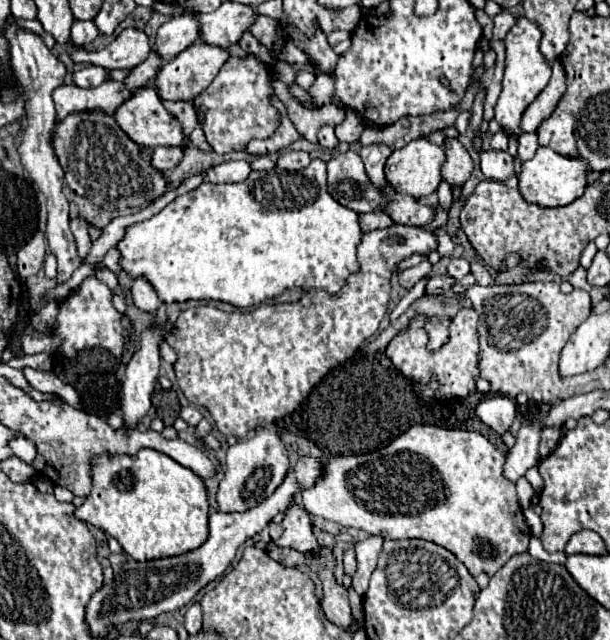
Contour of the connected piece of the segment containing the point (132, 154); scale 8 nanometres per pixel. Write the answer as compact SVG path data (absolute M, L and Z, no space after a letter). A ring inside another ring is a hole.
M78 111L74 115L68 115L62 121L56 121L54 125L54 139L52 139L54 155L64 169L64 181L66 185L80 197L86 197L96 205L98 209L106 211L126 211L126 209L136 209L144 207L156 199L160 199L166 193L168 179L164 171L158 171L152 167L152 163L146 163L142 159L142 147L134 143L116 123L114 115L106 115L104 111Z

